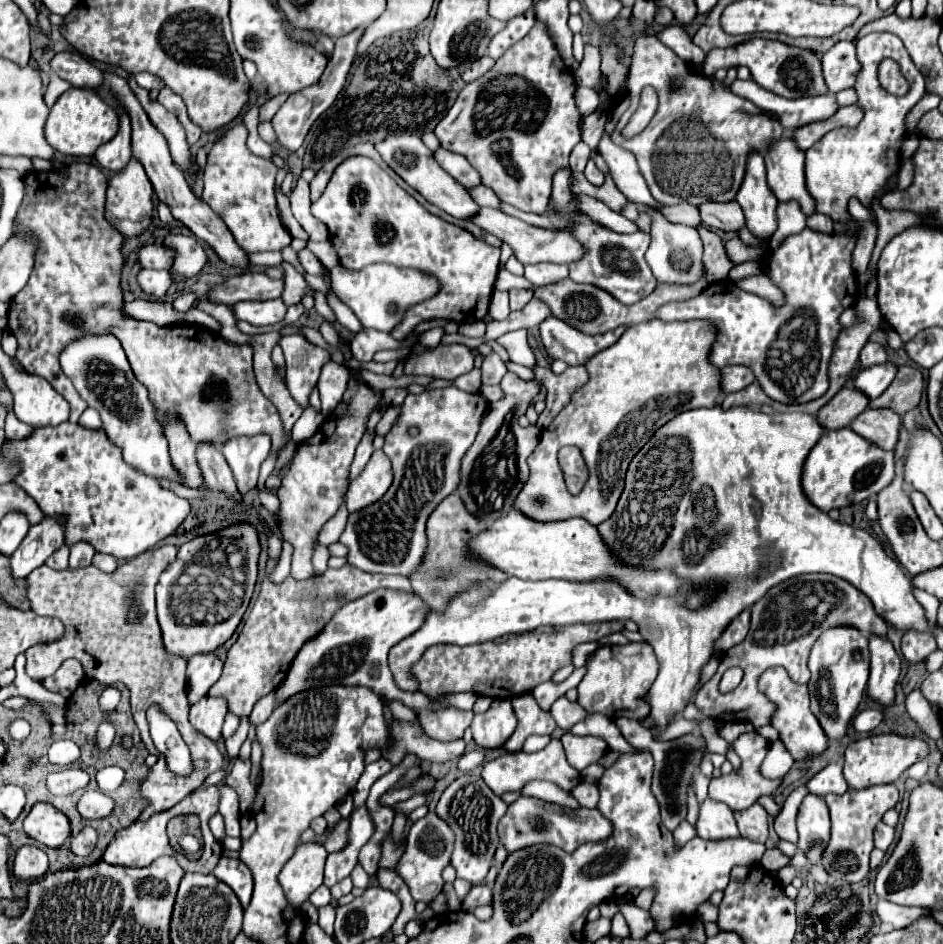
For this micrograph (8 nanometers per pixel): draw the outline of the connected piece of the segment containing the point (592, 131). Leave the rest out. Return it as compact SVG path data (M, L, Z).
M594 112L586 118L582 118L582 140L592 148L592 152L596 152L598 138L604 134L606 120L608 120L608 116L602 112Z

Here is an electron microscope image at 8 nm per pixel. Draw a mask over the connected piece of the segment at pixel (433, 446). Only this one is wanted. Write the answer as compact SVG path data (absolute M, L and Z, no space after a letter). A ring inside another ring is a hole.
M458 388L406 396L402 414L384 444L384 454L390 458L394 468L394 482L390 490L378 502L350 516L344 498L335 516L322 526L318 542L328 546L340 538L340 542L348 548L348 564L364 572L410 574L426 552L426 518L430 516L430 510L442 502L442 498L456 490L460 460L472 446L486 410L488 400L482 394L470 394ZM412 424L420 430L418 436L408 436L408 428Z

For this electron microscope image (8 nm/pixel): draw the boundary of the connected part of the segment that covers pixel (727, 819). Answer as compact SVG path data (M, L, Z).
M706 798L700 804L696 830L698 830L698 836L704 840L740 838L732 810L728 806L722 806L722 802L710 802L710 798Z

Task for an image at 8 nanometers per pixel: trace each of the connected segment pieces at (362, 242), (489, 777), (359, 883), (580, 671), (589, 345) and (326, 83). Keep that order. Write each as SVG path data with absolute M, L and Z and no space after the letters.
M348 156L338 170L334 170L324 194L312 203L312 214L326 224L330 242L344 268L362 270L370 264L386 262L394 266L414 266L438 278L440 290L436 296L410 306L402 322L390 332L392 338L404 340L420 322L434 318L472 324L484 320L488 314L500 264L500 248L492 248L468 230L430 214L374 160Z
M550 740L550 744L540 750L540 752L534 752L534 754L526 754L526 752L512 752L512 754L504 754L496 760L490 760L482 766L482 778L484 782L492 788L494 794L504 794L504 792L520 792L520 788L530 782L530 780L550 780L550 782L556 782L558 786L562 786L564 790L572 790L580 780L580 772L574 770L568 760L566 760L566 754L564 754L564 748L562 748L562 742L560 740Z
M356 864L356 868L354 868L350 874L350 877L353 881L354 887L358 888L366 888L368 886L368 874L364 872L364 868L360 866L360 864Z
M586 666L576 668L564 682L552 682L552 680L542 682L542 684L538 684L538 686L532 690L532 696L536 698L536 702L540 704L542 710L550 710L552 702L554 702L556 698L560 698L560 696L562 696L566 690L570 690L572 686L578 686L578 682L580 682L580 678L584 678L584 674L586 674Z
M550 316L540 324L540 338L544 340L544 348L552 360L564 360L570 366L580 366L600 350L612 346L624 330L626 326L620 326L618 330L606 334L586 336L578 330L572 330L572 326L564 324L562 320Z
M356 28L354 32L350 32L350 34L342 36L342 38L338 38L338 40L336 40L334 54L332 54L332 58L330 58L330 62L328 62L328 66L326 66L326 70L324 70L320 82L316 82L314 86L304 88L304 90L300 90L300 92L288 96L288 100L286 100L286 102L280 106L280 110L274 114L274 118L272 118L272 128L274 128L274 132L278 134L278 142L280 142L282 146L286 146L288 150L296 152L296 150L302 146L302 142L304 142L306 134L310 132L312 124L318 120L318 116L320 116L322 112L326 112L326 110L332 106L332 102L336 100L336 96L340 94L340 90L342 90L344 84L346 84L346 76L348 76L348 70L350 70L352 62L356 60L356 46L358 46L362 34L364 34L364 28Z

